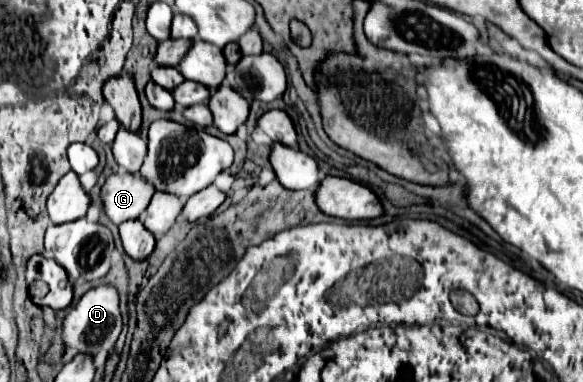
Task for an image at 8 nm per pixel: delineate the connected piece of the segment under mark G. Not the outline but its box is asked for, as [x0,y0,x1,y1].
[101,174,153,226]

